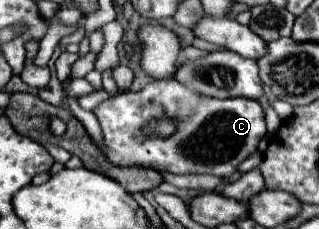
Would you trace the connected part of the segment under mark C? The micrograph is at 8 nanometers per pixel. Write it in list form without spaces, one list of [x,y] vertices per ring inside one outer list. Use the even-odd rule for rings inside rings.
[[[158,80],[150,82],[144,90],[140,92],[126,92],[118,94],[116,98],[104,100],[96,110],[94,110],[102,134],[106,140],[106,148],[102,152],[108,156],[112,164],[118,166],[148,166],[152,170],[166,170],[172,174],[214,174],[218,178],[228,178],[232,176],[240,162],[244,162],[250,154],[256,152],[258,142],[266,136],[266,120],[264,120],[264,108],[256,100],[237,97],[228,99],[208,98],[194,94],[186,86],[178,84],[176,80]],[[170,114],[178,118],[178,132],[170,138],[146,138],[142,136],[140,128],[146,124],[146,120],[152,120],[154,116]]]

